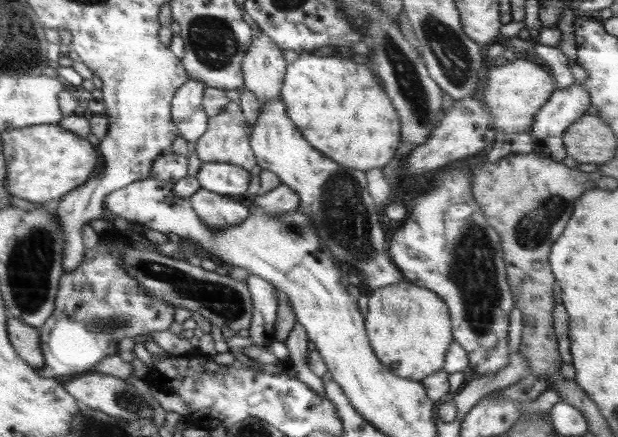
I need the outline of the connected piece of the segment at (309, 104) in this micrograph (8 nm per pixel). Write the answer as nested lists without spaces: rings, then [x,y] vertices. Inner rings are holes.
[[[311,53],[302,54],[289,64],[285,73],[282,101],[286,104],[294,125],[304,135],[306,141],[319,149],[338,164],[365,172],[372,168],[382,168],[393,159],[401,141],[401,117],[392,106],[392,100],[384,92],[381,78],[371,69],[371,65],[354,63],[346,59],[346,53],[332,57],[318,57]]]

